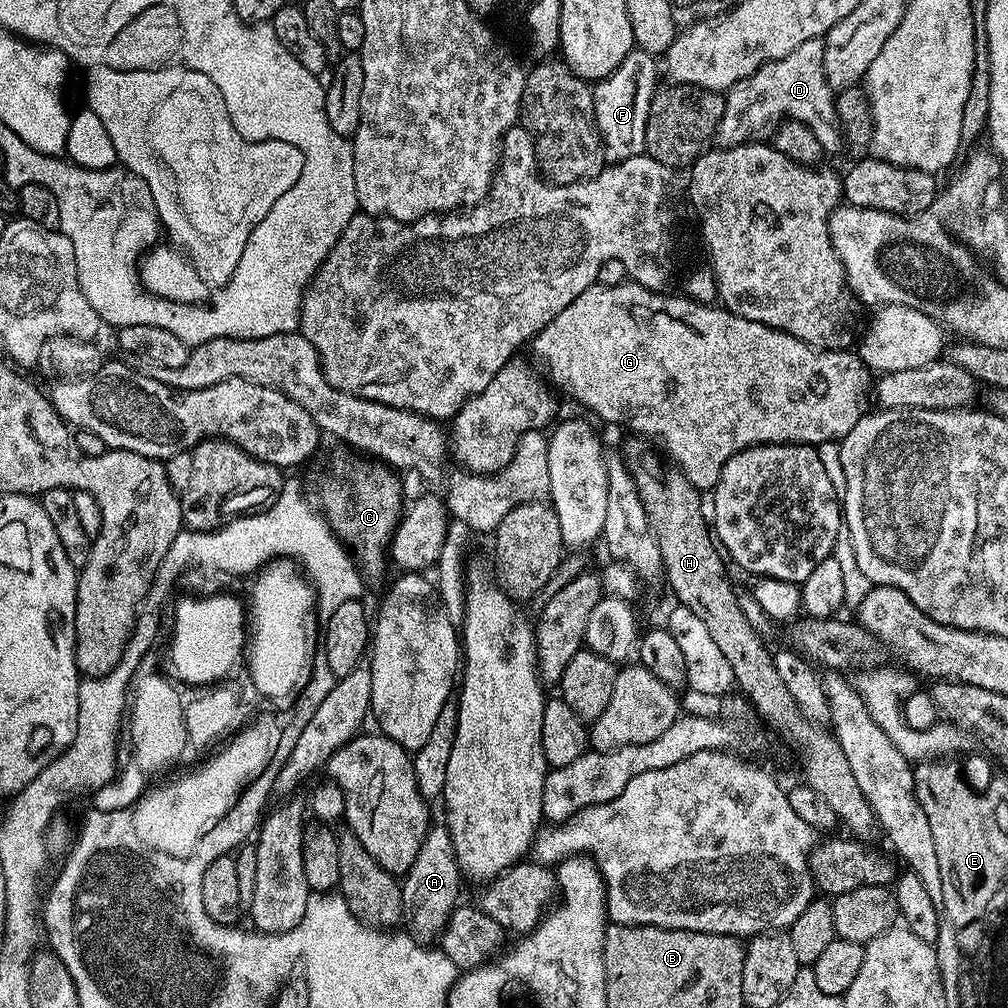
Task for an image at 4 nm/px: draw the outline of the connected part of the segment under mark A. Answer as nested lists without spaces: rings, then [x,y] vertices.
[[[433,823],[424,836],[422,846],[418,850],[418,858],[414,858],[410,870],[403,873],[400,885],[406,928],[413,938],[421,942],[432,942],[439,937],[452,909],[457,907],[460,880],[462,881],[462,873],[447,827],[443,823]]]

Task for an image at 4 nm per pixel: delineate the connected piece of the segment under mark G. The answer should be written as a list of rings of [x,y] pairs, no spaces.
[[[625,282],[618,286],[591,284],[558,318],[554,318],[536,333],[530,341],[530,348],[536,360],[548,371],[547,379],[553,389],[565,388],[578,403],[592,412],[597,412],[608,424],[625,424],[629,433],[643,438],[662,449],[663,455],[694,485],[697,490],[712,490],[716,487],[724,464],[732,455],[754,447],[756,444],[808,444],[817,446],[822,443],[843,440],[863,416],[870,404],[870,393],[874,388],[874,376],[862,358],[852,350],[821,350],[812,348],[806,342],[794,338],[777,328],[766,326],[762,322],[750,322],[729,312],[723,306],[700,304],[687,295],[664,296],[663,291],[643,288],[635,282]]]

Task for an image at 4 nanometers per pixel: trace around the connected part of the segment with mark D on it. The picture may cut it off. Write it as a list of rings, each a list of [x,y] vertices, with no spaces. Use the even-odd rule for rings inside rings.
[[[823,39],[802,42],[802,46],[798,46],[798,50],[790,50],[786,58],[763,64],[754,74],[742,78],[742,82],[728,89],[715,139],[724,146],[746,144],[763,137],[760,135],[764,131],[767,133],[785,118],[802,122],[814,130],[814,138],[818,138],[825,153],[831,154],[839,148],[841,151],[842,133],[836,120],[836,96],[828,85],[824,69]]]

